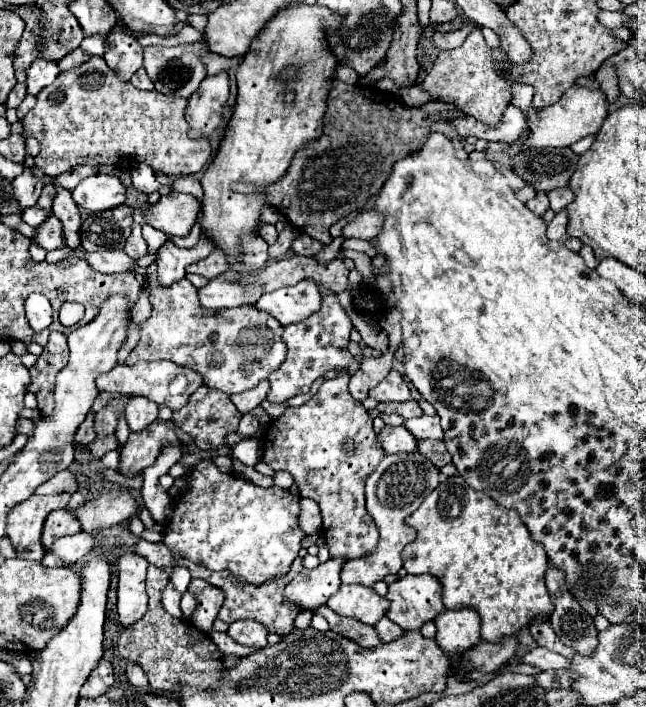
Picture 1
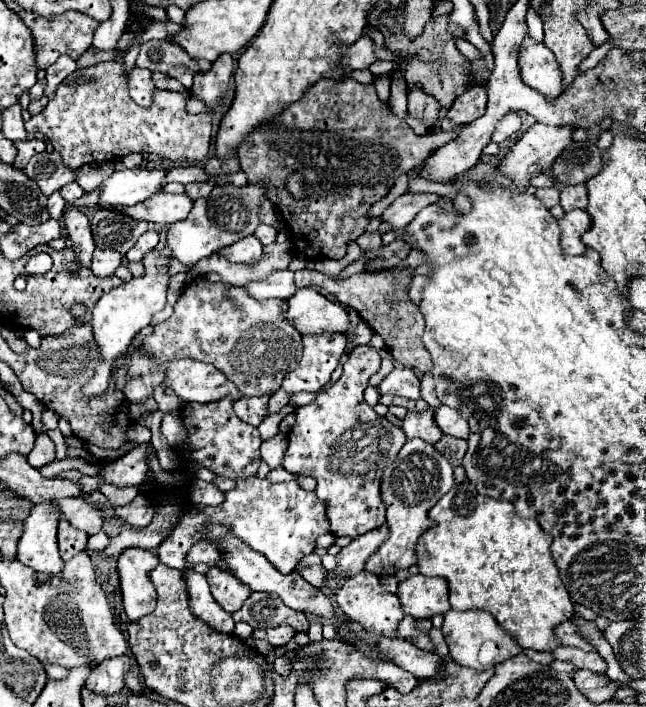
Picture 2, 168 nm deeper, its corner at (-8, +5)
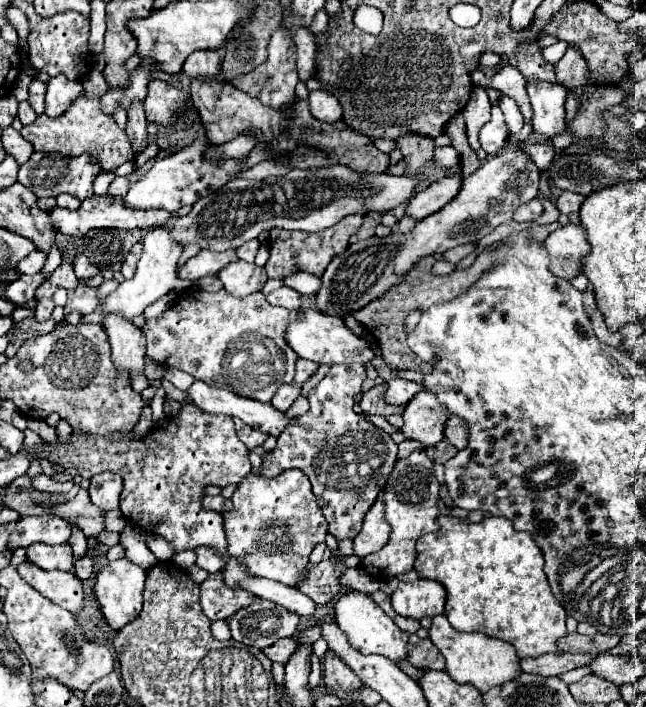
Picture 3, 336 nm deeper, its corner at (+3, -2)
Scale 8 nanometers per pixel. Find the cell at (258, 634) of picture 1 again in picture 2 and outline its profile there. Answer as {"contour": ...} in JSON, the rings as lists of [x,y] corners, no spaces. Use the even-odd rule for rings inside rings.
{"contour":[[[277,626],[277,628],[267,628],[267,630],[255,630],[253,638],[263,638],[277,648],[277,646],[285,646],[295,634],[297,632],[291,626]]]}

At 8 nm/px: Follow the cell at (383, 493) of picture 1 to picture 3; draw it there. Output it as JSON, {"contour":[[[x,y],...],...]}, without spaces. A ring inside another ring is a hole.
{"contour":[[[416,449],[406,459],[396,461],[396,465],[394,465],[394,469],[388,475],[386,485],[384,485],[384,517],[386,517],[388,525],[392,527],[390,541],[380,551],[362,559],[362,569],[370,577],[386,579],[386,577],[398,577],[398,575],[412,571],[414,557],[416,557],[416,549],[414,549],[416,539],[422,537],[424,533],[436,533],[438,531],[438,527],[436,527],[436,515],[440,513],[438,511],[438,487],[440,487],[440,483],[436,481],[436,475],[432,473],[432,461],[426,457],[426,453],[422,449]]]}

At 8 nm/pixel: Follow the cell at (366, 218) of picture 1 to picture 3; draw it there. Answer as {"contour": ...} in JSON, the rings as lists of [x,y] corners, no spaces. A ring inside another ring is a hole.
{"contour":[[[442,177],[436,183],[432,183],[432,187],[426,187],[424,191],[420,191],[414,199],[410,199],[404,217],[412,217],[416,221],[436,213],[438,209],[442,209],[448,201],[452,201],[456,197],[456,191],[460,189],[460,179],[458,177]]]}

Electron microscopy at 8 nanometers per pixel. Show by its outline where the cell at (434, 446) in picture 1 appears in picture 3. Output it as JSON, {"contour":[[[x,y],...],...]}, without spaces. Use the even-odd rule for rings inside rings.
{"contour":[[[442,439],[438,445],[434,445],[434,447],[426,449],[428,459],[430,459],[430,461],[434,461],[434,463],[446,463],[446,461],[448,461],[448,459],[452,459],[456,453],[458,453],[458,449],[456,449],[456,447],[452,447],[446,439]]]}

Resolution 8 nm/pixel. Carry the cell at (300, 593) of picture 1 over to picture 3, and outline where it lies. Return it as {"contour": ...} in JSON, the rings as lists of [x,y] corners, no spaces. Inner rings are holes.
{"contour":[[[378,495],[376,503],[372,505],[372,509],[368,511],[368,515],[364,519],[362,531],[354,539],[354,555],[358,559],[364,559],[366,555],[380,551],[380,547],[384,547],[384,543],[388,543],[390,527],[386,523],[382,511],[384,511],[384,499],[382,499],[382,495]]]}

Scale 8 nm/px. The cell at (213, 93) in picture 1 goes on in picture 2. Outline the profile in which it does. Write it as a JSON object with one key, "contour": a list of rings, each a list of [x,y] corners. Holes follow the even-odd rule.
{"contour":[[[219,56],[209,72],[199,72],[193,80],[193,90],[191,94],[205,100],[207,108],[215,108],[221,100],[221,96],[227,92],[229,88],[229,80],[233,76],[233,70],[235,70],[235,64],[233,64],[233,58],[231,56]]]}

